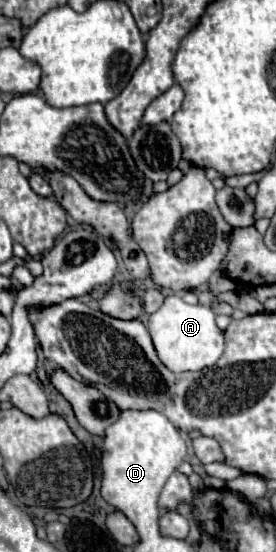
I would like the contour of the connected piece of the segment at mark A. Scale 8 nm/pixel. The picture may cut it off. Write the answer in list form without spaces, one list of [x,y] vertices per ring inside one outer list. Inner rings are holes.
[[[168,296],[164,304],[154,314],[150,314],[146,326],[160,360],[172,372],[210,368],[224,352],[224,332],[216,326],[216,314],[212,308],[202,304],[190,306],[180,296]]]

